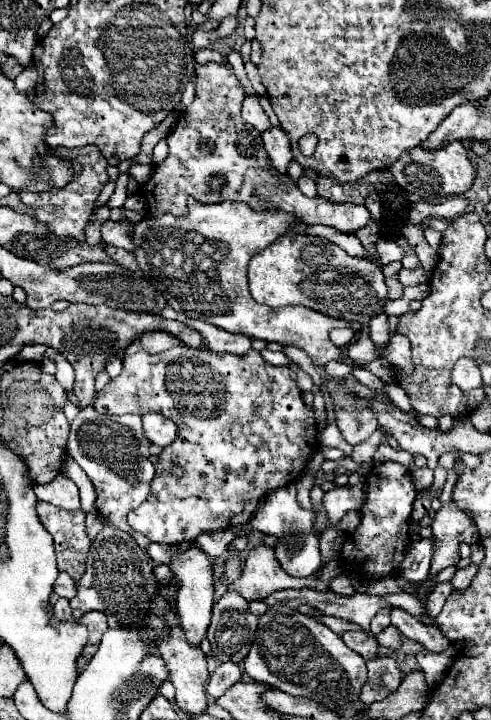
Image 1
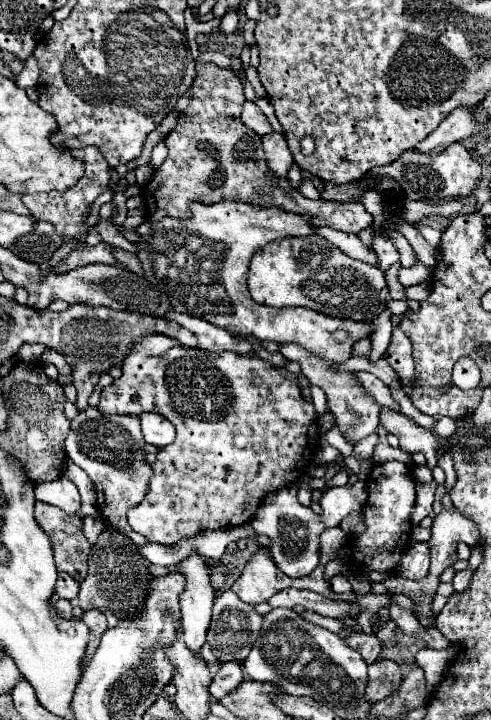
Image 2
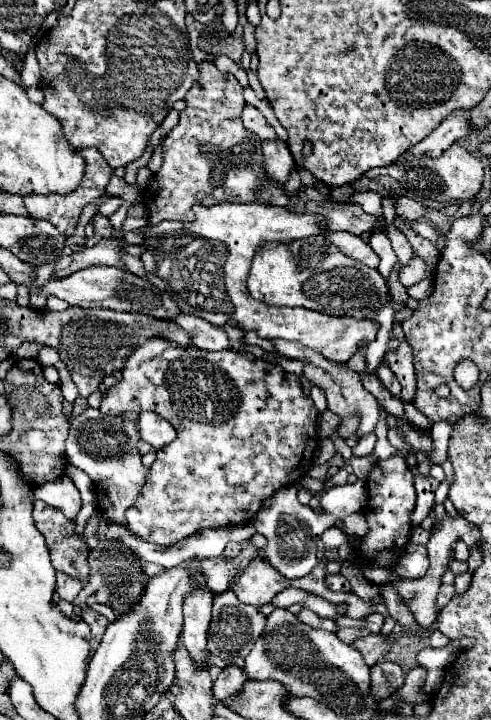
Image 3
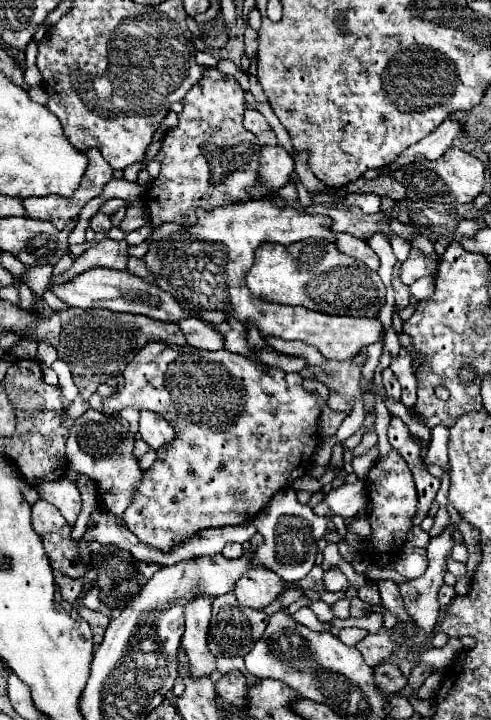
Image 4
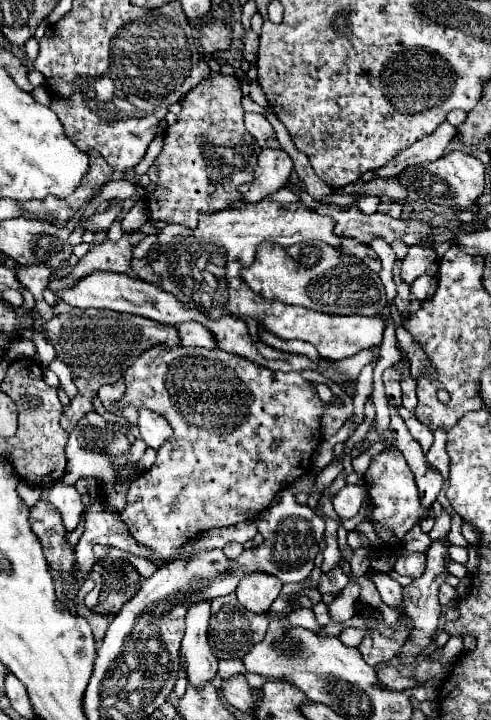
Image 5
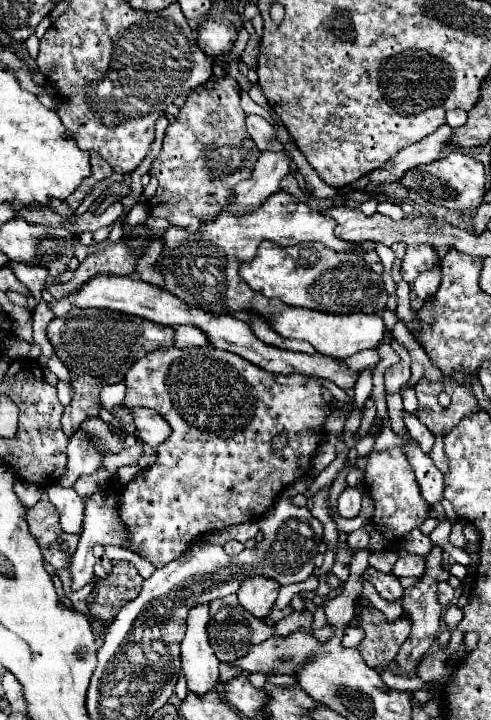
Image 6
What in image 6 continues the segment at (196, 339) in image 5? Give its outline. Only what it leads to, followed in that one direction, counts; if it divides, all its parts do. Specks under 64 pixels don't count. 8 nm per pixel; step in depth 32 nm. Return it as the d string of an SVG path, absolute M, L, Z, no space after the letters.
M194 324L176 326L176 346L188 348L188 346L210 346L210 340L204 330L200 330Z

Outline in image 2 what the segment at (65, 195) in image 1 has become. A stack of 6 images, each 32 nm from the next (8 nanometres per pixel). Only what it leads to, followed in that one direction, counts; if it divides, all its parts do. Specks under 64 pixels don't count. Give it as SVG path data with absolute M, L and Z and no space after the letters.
M86 146L86 148L80 148L80 150L68 150L68 152L84 162L84 168L86 168L84 176L64 192L22 194L22 202L26 204L26 208L32 212L32 216L36 220L50 222L62 238L76 238L76 240L84 242L84 238L86 238L86 228L84 228L86 212L92 206L92 202L102 194L102 190L108 186L110 166L108 166L108 162L104 160L104 156L100 154L100 150L96 146Z

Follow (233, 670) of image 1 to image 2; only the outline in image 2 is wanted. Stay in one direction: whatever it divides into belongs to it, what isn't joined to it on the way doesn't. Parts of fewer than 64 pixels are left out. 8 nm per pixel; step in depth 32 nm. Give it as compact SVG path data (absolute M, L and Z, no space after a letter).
M238 662L220 664L218 674L212 678L212 682L208 686L210 696L216 698L216 700L220 700L222 696L226 696L232 688L236 688L242 682L242 676L244 674L240 674L240 664Z

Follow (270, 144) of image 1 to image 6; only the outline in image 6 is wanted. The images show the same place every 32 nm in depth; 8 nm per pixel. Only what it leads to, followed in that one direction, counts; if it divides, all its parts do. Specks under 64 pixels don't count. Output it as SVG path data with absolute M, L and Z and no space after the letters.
M262 152L252 178L240 182L234 192L232 204L228 204L228 212L244 212L244 208L256 208L270 194L280 190L282 178L290 174L290 158L286 152Z

